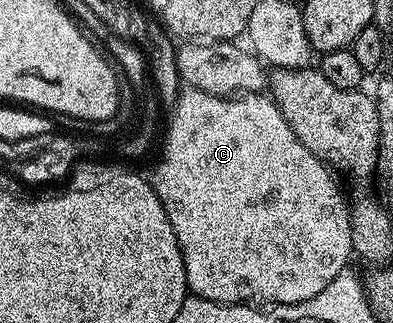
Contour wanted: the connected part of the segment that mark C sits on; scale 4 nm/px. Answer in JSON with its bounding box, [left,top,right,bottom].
[149,88,353,306]

